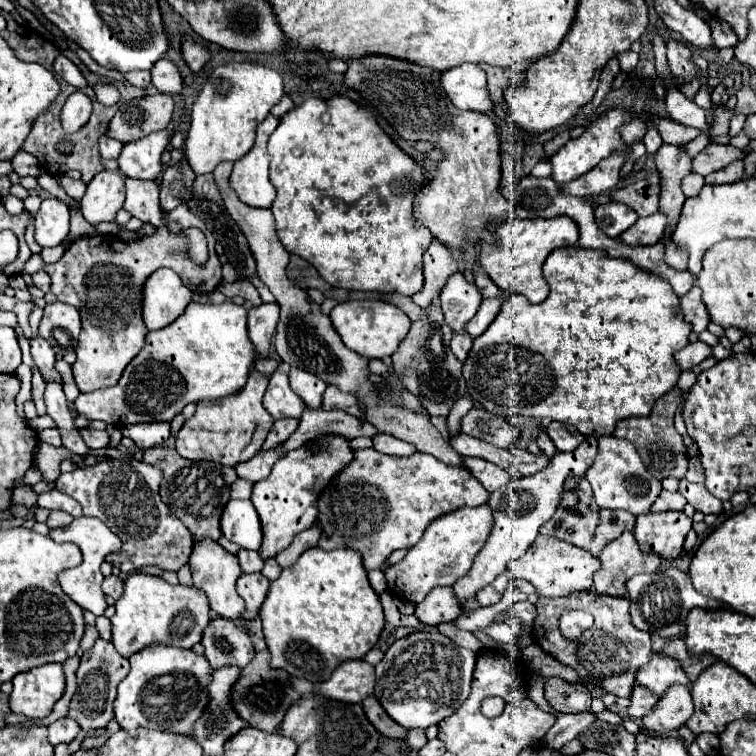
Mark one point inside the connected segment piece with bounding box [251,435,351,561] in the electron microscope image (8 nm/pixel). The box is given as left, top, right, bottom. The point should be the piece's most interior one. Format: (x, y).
(285, 501)

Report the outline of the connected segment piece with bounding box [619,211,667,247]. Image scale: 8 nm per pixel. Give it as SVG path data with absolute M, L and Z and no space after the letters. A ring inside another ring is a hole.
M657 211L657 215L649 215L649 219L637 219L633 227L629 227L621 237L623 243L635 247L635 245L651 245L657 243L663 237L663 231L667 227L667 217Z

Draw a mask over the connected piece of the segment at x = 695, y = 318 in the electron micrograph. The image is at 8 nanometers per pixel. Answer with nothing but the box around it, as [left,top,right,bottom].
[681,287,711,333]

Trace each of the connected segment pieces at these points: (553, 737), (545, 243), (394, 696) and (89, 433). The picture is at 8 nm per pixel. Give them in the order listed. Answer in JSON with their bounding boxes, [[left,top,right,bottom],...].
[[541,711,595,749],[479,217,579,303],[375,631,475,729],[81,429,109,449]]

